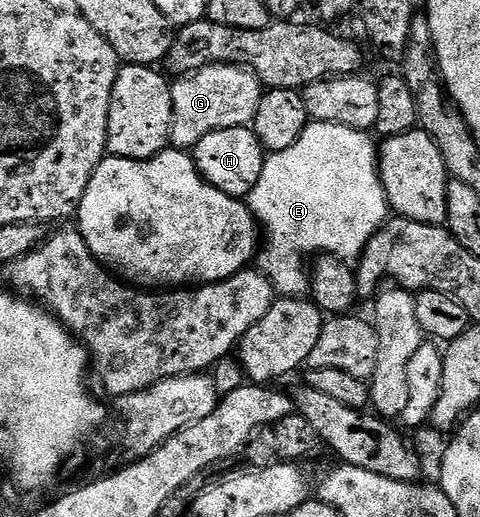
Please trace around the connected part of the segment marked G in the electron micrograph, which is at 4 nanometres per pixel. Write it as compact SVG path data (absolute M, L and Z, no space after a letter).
M214 64L176 79L171 84L173 122L171 144L179 150L191 150L205 134L222 128L241 128L250 125L257 114L265 89L254 71L237 64Z

